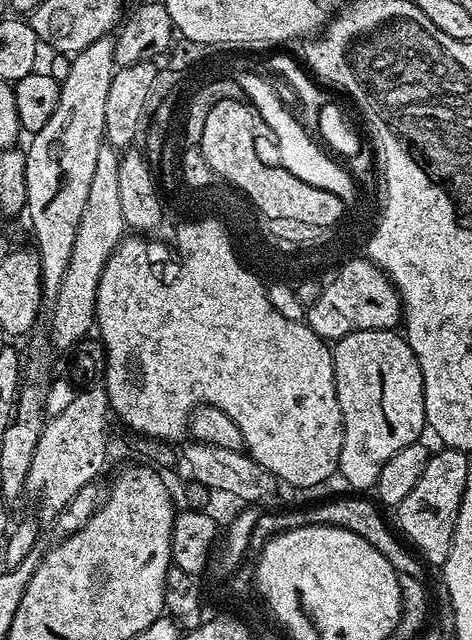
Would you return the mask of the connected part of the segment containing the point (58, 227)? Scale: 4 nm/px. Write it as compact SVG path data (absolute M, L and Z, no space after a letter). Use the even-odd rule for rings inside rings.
M106 36L90 43L90 47L71 58L69 74L60 82L58 107L54 107L54 115L50 115L46 127L31 134L29 141L32 142L24 153L28 196L26 214L28 213L28 221L32 224L32 237L36 240L34 249L40 259L40 282L44 284L44 295L48 299L54 299L58 295L58 287L62 287L62 275L66 275L66 263L70 263L70 251L74 251L74 235L78 235L82 207L86 207L86 195L90 195L90 183L94 180L98 151L106 144L106 94L110 91L112 76L118 68L114 59L115 47L115 40Z

